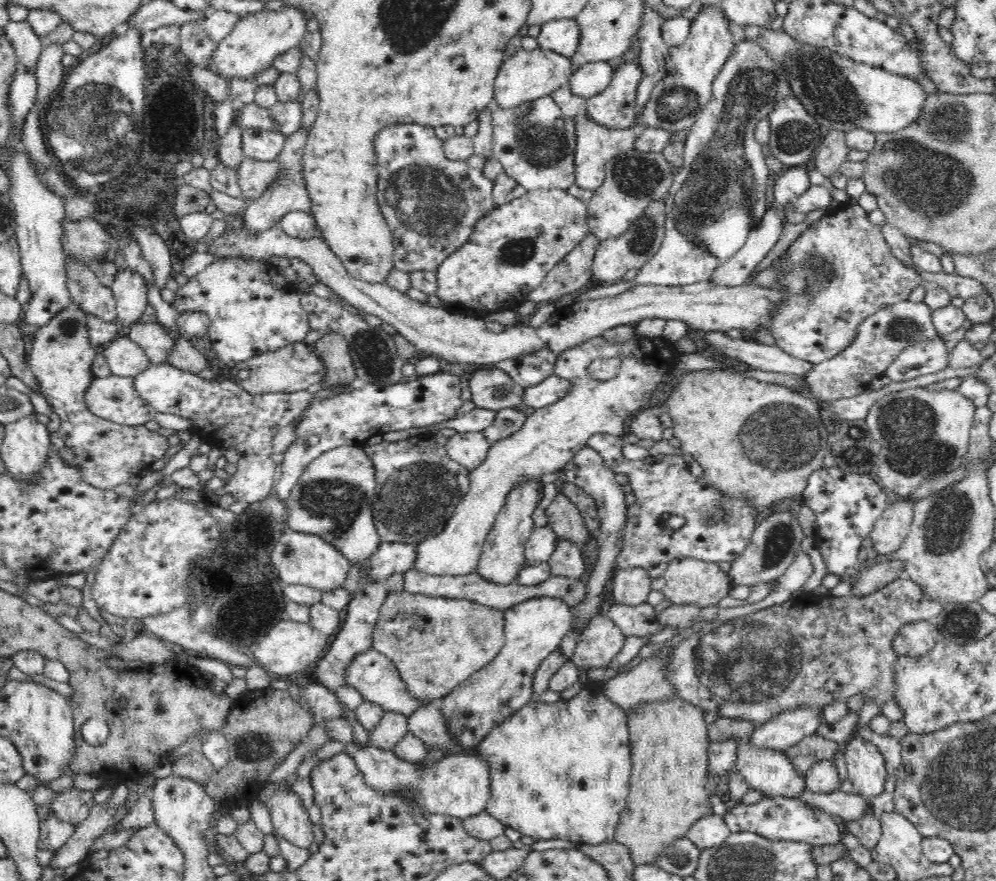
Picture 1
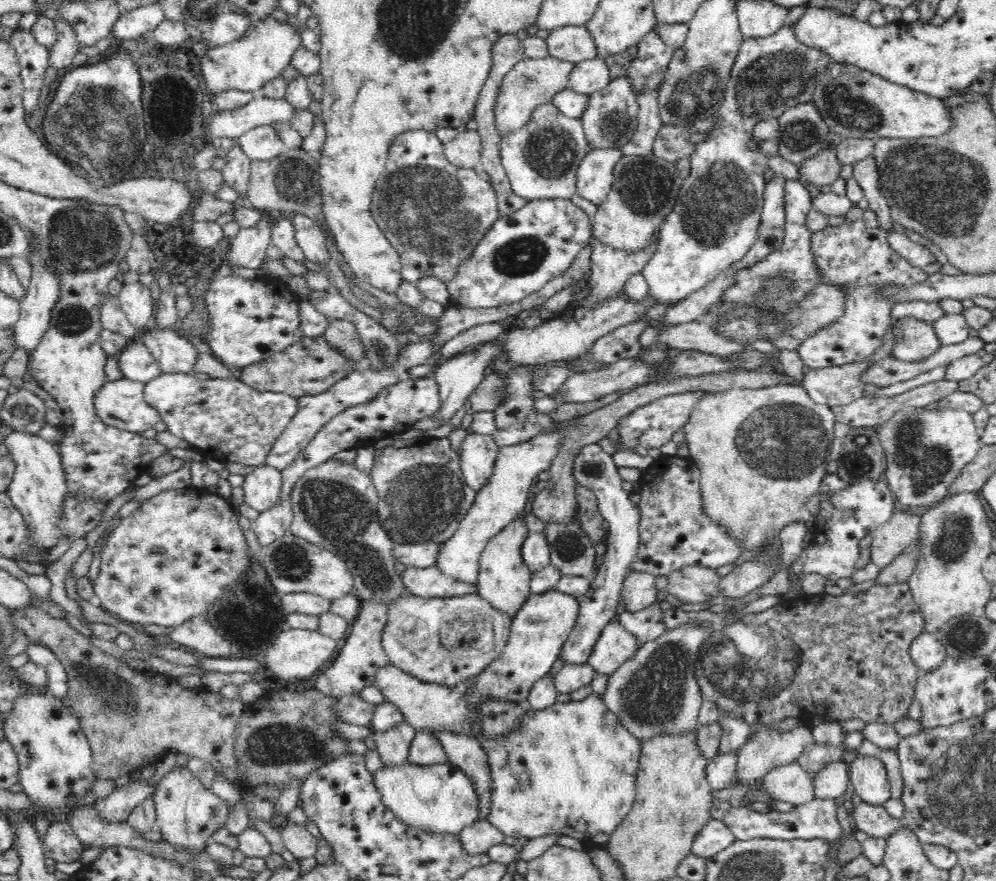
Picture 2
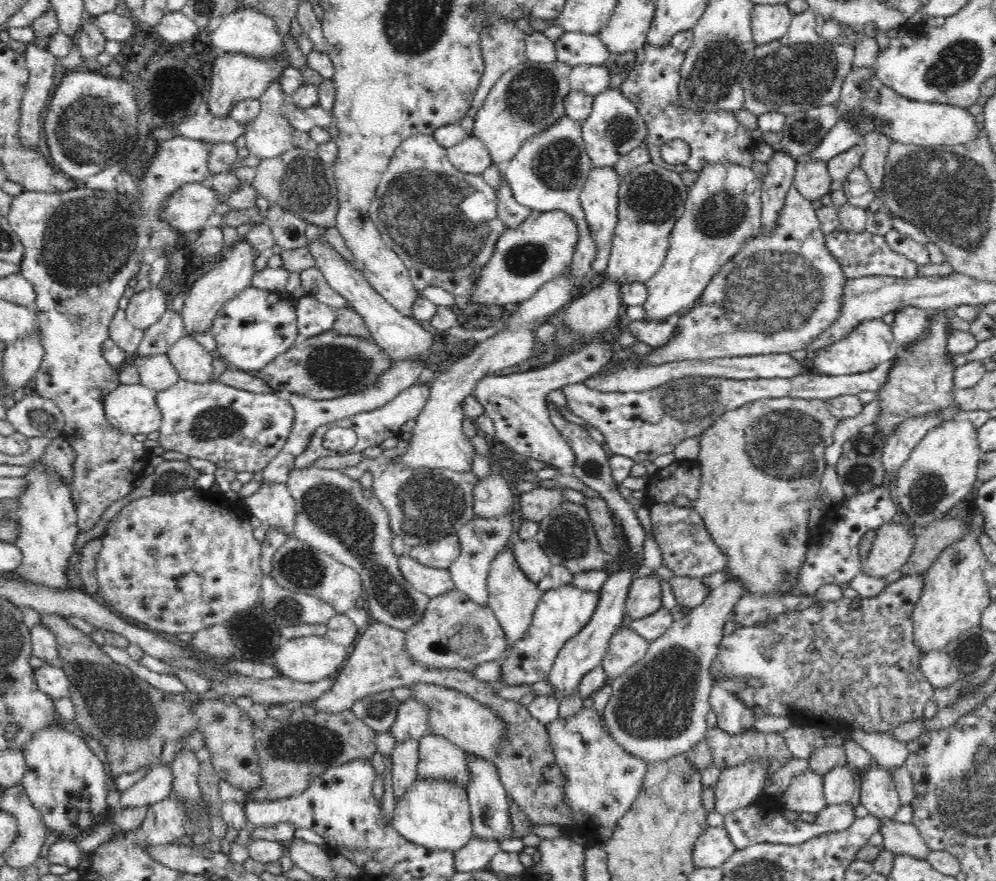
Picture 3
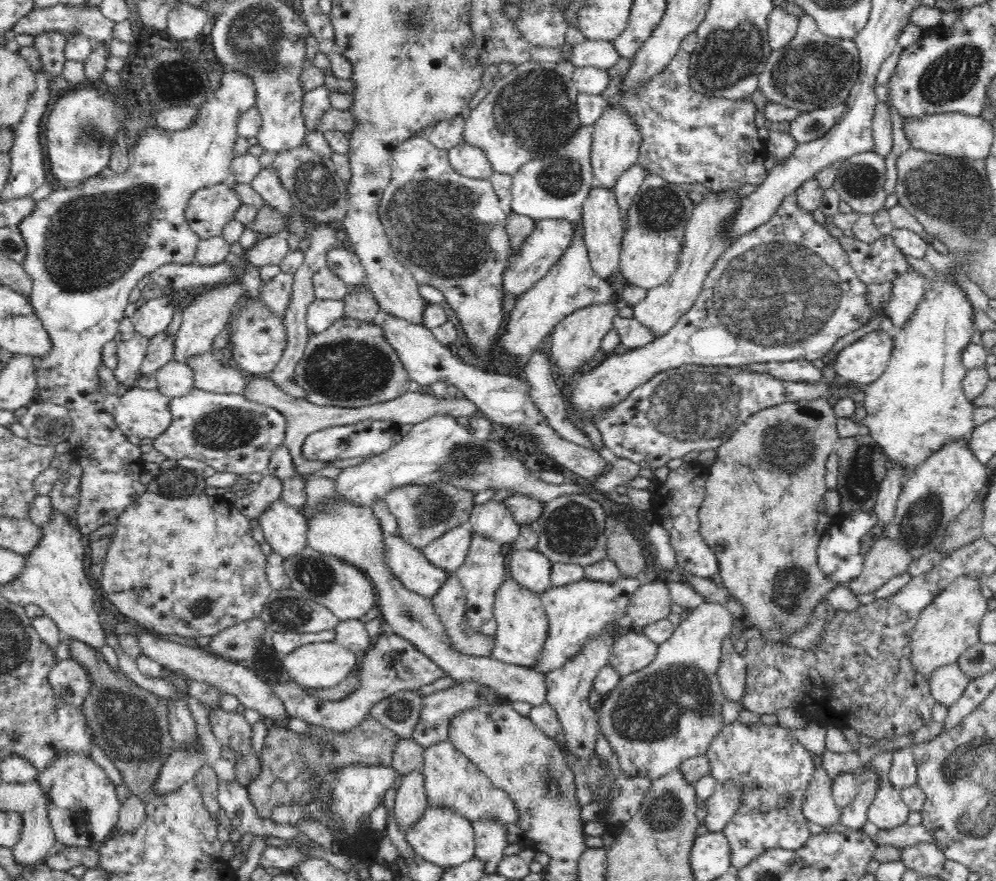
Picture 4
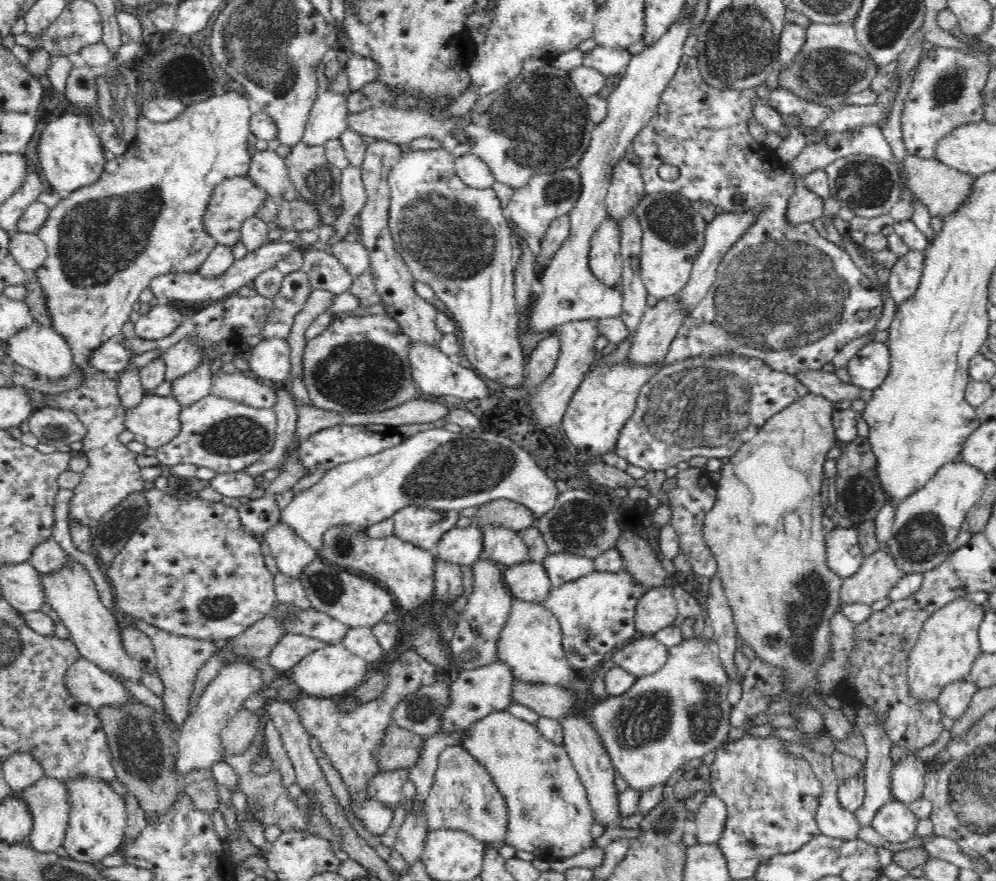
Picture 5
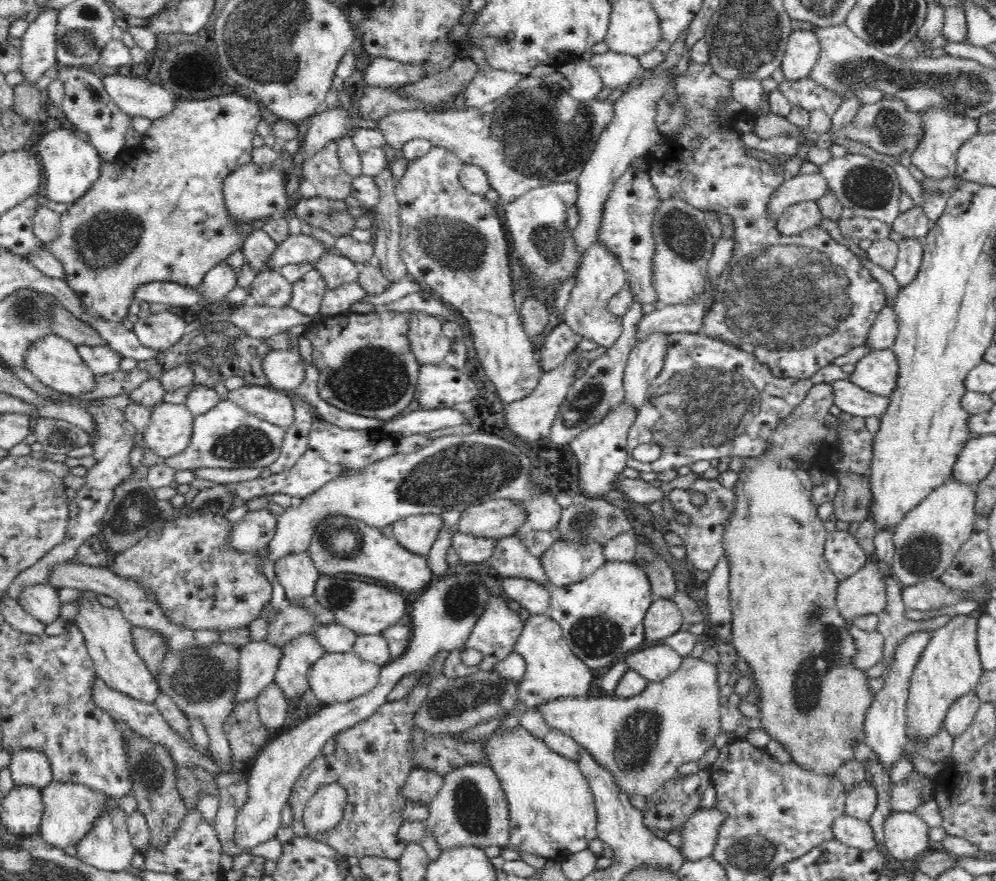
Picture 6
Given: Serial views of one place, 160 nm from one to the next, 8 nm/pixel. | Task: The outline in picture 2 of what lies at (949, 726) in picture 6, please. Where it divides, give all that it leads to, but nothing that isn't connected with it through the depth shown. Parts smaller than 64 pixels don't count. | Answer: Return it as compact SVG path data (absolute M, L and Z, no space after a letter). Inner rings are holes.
M922 632L910 644L910 656L920 672L932 672L944 664L947 652L936 633Z

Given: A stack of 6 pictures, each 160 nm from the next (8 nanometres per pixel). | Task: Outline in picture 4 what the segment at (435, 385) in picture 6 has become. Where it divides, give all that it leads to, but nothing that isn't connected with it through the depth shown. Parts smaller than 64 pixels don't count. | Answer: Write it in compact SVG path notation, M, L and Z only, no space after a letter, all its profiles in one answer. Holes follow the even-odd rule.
M380 312L374 322L383 327L388 343L397 351L396 354L399 360L402 360L410 379L418 385L430 388L431 384L444 382L455 386L466 399L479 408L482 416L507 426L512 431L531 436L534 446L536 445L544 455L578 476L596 479L608 471L607 462L599 452L559 437L547 418L534 405L526 380L518 378L517 373L502 376L497 372L494 374L492 370L482 371L463 363L451 354L450 348L438 343L438 339L424 325L414 325L408 320Z

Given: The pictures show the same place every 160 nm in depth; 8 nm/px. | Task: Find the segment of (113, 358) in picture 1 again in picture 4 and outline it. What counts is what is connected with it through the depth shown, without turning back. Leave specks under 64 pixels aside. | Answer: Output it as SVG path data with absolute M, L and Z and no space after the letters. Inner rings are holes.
M171 361L154 376L158 380L157 390L171 400L186 397L195 388L193 369L186 363Z

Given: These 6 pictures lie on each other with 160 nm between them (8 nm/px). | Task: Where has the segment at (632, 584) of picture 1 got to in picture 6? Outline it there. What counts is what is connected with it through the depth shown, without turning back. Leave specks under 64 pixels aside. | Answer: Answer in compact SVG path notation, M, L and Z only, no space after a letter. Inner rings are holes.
M659 599L648 608L644 618L644 642L641 648L650 648L664 643L681 629L683 616L673 600Z

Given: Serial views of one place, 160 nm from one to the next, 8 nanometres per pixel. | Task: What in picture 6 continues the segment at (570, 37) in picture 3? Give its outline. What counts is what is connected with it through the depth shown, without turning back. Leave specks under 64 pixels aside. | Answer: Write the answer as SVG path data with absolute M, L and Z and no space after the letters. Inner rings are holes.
M610 50L604 54L593 54L590 65L600 73L603 86L610 90L621 87L626 89L641 72L638 57Z

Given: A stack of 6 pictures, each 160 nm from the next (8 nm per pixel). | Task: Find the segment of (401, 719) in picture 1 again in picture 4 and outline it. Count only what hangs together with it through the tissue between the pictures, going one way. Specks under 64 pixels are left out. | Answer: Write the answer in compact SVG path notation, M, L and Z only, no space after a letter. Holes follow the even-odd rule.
M412 771L400 781L402 784L398 788L393 814L398 831L406 835L424 817L428 806L427 793L423 772Z

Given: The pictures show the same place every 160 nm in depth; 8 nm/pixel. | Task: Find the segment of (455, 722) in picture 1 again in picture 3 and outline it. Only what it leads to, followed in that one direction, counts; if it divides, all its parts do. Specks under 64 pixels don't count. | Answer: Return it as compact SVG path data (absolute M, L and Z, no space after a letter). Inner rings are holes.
M562 585L557 589L547 590L538 602L530 630L518 640L508 658L502 661L502 685L518 686L520 684L534 684L546 681L554 666L558 652L573 636L576 636L592 618L594 610L599 606L601 594L598 592L584 592L570 585Z

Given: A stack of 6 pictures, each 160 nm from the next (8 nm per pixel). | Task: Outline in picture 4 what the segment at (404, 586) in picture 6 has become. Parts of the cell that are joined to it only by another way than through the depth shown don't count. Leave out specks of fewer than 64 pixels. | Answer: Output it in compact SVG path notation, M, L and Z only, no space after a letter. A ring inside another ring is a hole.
M400 535L383 538L383 553L390 572L410 592L432 599L440 590L449 573L430 563L422 549L410 545Z

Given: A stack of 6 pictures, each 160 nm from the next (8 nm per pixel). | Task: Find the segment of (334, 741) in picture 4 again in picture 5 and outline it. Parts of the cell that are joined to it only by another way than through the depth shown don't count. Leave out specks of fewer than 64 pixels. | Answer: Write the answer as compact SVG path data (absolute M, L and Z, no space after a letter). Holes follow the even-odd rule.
M394 723L388 724L382 746L376 754L382 771L409 769L418 762L425 738Z

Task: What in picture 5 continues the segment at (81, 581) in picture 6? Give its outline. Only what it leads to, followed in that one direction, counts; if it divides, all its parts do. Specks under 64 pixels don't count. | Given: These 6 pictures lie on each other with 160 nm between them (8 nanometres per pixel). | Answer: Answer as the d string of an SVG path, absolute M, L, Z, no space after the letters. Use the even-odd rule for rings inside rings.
M50 539L34 546L29 562L39 575L46 576L68 566L70 558L68 552L64 551L54 539ZM129 616L125 617L129 624L146 633L154 645L157 658L157 672L164 683L162 701L167 715L181 730L188 715L190 715L189 702L193 693L197 672L218 648L214 641L201 641L200 639L187 636L178 636L144 623L140 619L129 618Z

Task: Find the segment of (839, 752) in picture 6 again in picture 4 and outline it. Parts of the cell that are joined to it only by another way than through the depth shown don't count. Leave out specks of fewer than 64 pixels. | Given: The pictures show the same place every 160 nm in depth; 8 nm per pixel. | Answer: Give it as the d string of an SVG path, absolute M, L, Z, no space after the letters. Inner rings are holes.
M825 398L786 402L778 406L764 408L760 412L752 414L744 424L738 426L736 432L732 432L732 436L716 451L717 459L709 468L706 496L704 496L700 510L698 510L700 534L717 556L719 564L717 580L719 584L728 592L728 596L734 597L744 607L747 619L750 621L751 626L754 626L754 633L759 633L759 636L765 636L772 644L779 644L780 646L782 644L789 644L788 638L796 630L802 630L802 628L806 628L810 624L810 618L812 618L812 612L816 610L816 606L827 601L831 590L839 586L838 583L828 579L828 575L818 565L818 544L821 541L822 535L816 531L819 515L818 502L822 500L827 490L826 480L824 479L826 462L830 454L836 450L835 446L840 438L838 433L836 433L836 419L836 413L834 413Z

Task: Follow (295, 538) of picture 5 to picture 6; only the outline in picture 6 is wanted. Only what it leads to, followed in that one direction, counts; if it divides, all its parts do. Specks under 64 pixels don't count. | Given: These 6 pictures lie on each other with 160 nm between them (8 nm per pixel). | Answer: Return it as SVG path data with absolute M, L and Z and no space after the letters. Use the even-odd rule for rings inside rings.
M307 551L280 558L275 562L275 574L289 602L304 601L314 595L319 572Z

